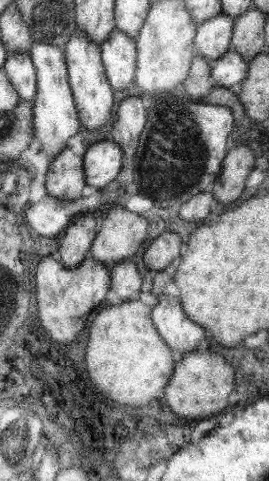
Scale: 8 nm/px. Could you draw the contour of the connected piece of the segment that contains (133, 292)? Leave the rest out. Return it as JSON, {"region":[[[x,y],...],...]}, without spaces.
{"region":[[[122,261],[110,267],[110,278],[113,301],[132,301],[138,298],[141,278],[132,262]]]}

